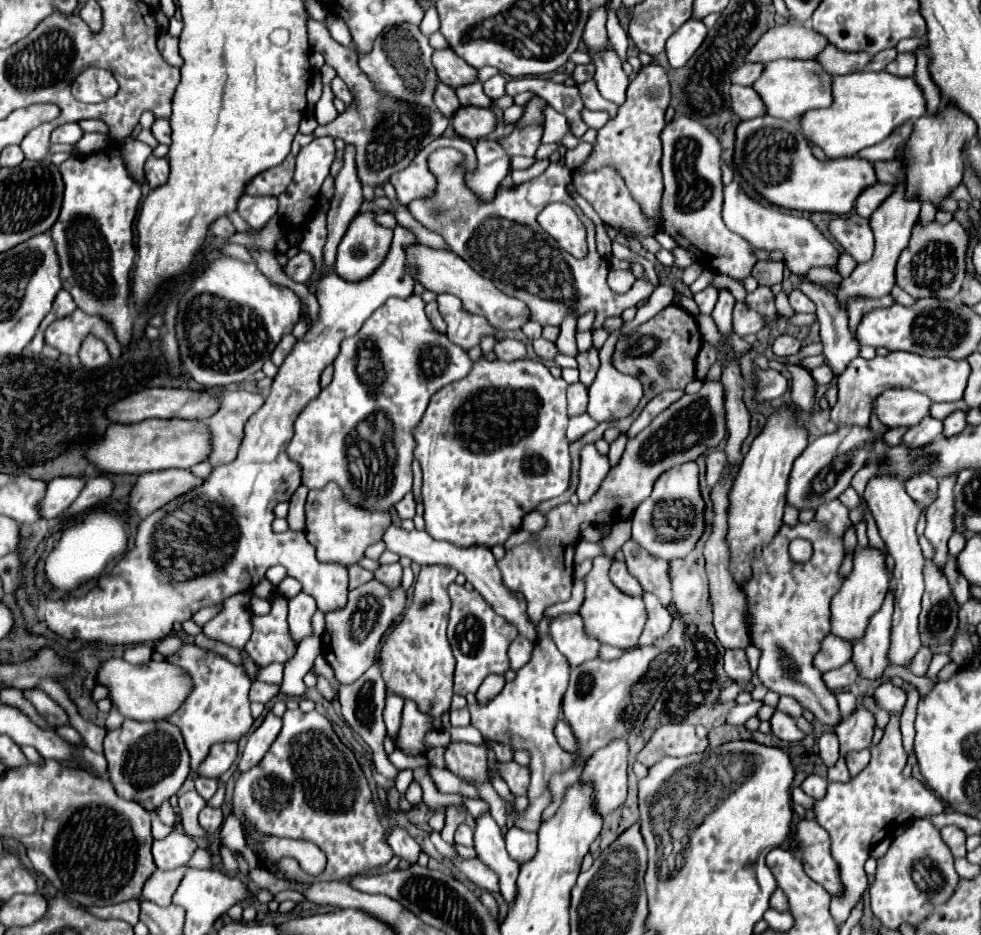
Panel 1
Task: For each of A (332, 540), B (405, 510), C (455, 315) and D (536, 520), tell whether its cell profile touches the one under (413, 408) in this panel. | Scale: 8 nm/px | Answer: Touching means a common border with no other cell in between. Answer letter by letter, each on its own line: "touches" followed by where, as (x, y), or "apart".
A: touches (348, 498)
B: touches (402, 497)
C: touches (455, 343)
D: apart

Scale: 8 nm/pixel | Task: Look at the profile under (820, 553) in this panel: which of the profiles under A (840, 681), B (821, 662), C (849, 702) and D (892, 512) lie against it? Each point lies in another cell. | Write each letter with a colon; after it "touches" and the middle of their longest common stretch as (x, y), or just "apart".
A: touches (826, 685)
B: touches (816, 654)
C: touches (838, 706)
D: apart

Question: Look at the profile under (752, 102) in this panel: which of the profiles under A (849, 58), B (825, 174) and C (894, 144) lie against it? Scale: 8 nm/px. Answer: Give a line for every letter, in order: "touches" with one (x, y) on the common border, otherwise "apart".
A: apart
B: touches (754, 117)
C: apart

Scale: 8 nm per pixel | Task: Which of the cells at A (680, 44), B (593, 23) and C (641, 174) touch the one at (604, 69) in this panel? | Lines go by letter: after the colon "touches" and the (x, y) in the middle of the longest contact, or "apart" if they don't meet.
A: apart
B: touches (601, 52)
C: touches (625, 94)

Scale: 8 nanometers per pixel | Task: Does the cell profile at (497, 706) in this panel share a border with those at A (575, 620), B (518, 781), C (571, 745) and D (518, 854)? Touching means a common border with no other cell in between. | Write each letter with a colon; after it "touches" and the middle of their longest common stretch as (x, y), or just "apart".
A: touches (560, 651)
B: touches (529, 780)
C: touches (558, 742)
D: touches (525, 828)

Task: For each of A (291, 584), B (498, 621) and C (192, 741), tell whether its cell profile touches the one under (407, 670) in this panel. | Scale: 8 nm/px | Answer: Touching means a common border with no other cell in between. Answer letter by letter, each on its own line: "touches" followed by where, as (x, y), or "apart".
A: apart
B: touches (447, 637)
C: apart

